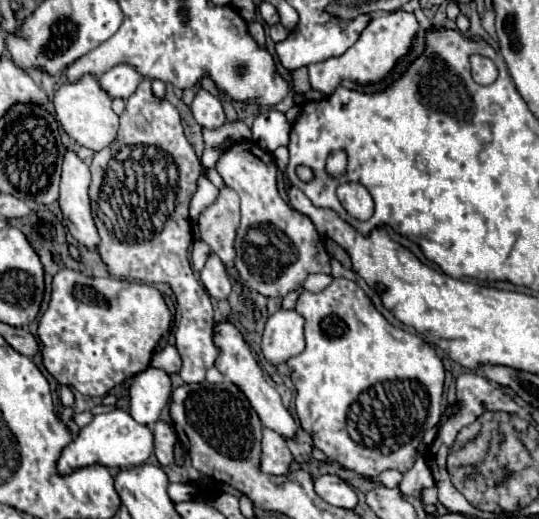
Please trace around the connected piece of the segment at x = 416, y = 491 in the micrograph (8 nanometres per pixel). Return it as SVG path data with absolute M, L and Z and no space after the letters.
M419 458L419 460L415 462L415 466L413 466L413 468L403 476L403 480L399 482L399 492L401 492L403 496L413 496L413 498L421 500L421 492L423 492L425 488L431 488L431 486L435 486L435 480L433 480L433 476L431 476L431 470L429 470L429 466L425 464L425 460Z

